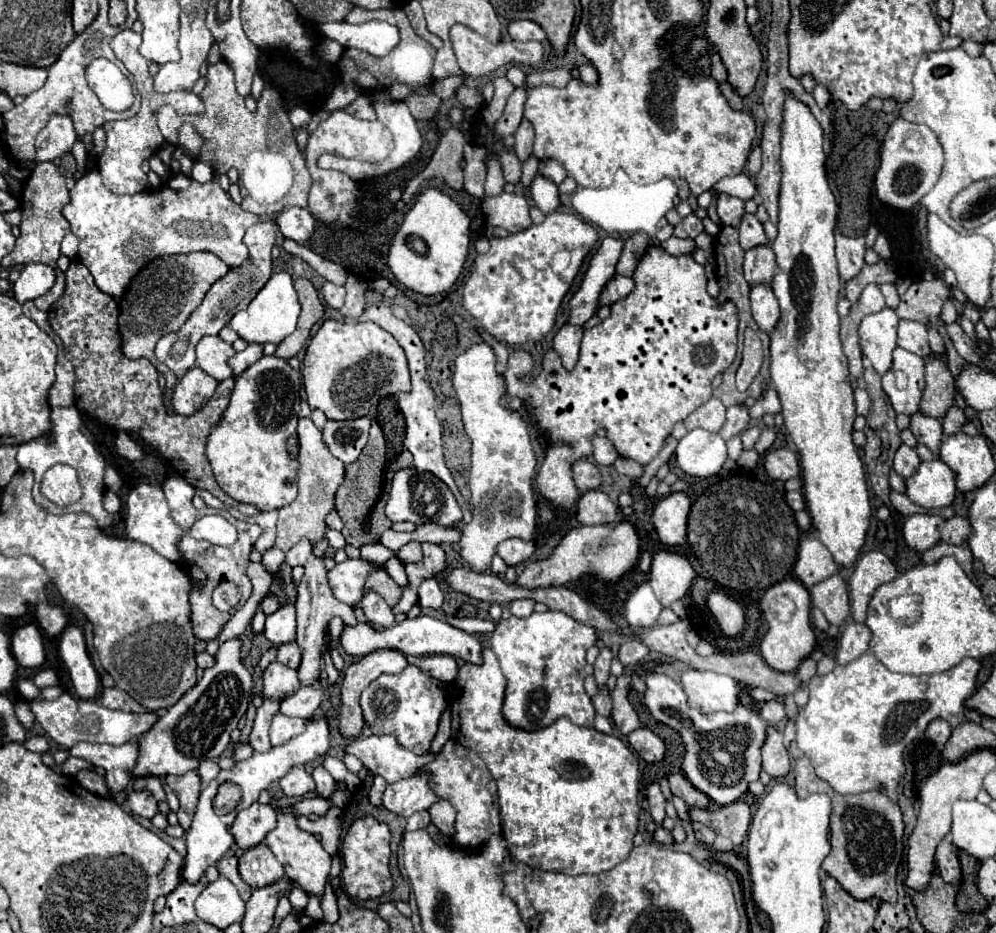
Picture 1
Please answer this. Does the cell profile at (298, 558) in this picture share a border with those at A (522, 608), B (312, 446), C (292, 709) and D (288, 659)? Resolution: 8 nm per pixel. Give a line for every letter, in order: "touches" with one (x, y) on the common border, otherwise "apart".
A: apart
B: touches (299, 541)
C: touches (309, 683)
D: touches (302, 653)

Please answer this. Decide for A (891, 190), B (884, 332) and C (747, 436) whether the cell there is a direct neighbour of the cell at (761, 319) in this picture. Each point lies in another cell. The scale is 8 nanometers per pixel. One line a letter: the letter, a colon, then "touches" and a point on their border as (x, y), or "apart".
A: apart
B: apart
C: apart

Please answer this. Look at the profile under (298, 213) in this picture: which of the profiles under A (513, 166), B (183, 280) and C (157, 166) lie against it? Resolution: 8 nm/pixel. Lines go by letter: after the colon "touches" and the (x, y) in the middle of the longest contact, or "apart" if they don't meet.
A: apart
B: apart
C: apart

